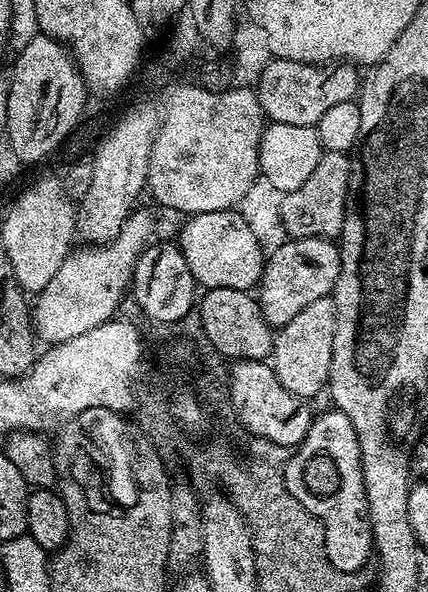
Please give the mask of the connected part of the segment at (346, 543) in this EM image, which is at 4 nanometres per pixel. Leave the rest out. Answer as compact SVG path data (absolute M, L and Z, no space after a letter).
M329 409L321 411L313 418L310 429L306 433L306 437L300 443L299 447L291 452L292 455L288 459L288 464L283 464L282 470L284 472L284 484L286 489L290 489L290 493L294 493L294 497L298 497L298 501L305 507L312 515L313 520L322 525L324 530L324 544L326 545L326 553L328 559L339 571L345 573L357 573L368 563L368 558L373 558L374 544L372 541L372 526L368 524L368 502L366 501L366 493L363 491L364 482L362 481L362 461L360 460L360 446L358 445L358 433L354 433L354 425L350 421L350 417L346 417L346 413Z

